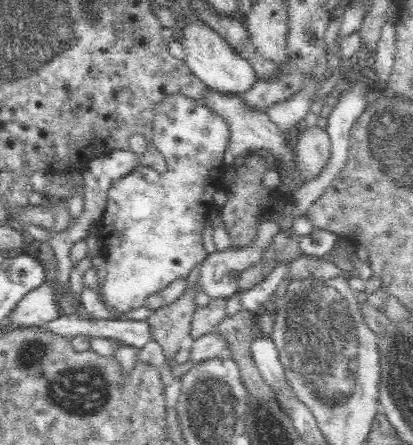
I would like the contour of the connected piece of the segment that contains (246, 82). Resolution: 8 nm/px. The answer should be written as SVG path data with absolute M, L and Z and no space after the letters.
M186 17L186 23L182 27L182 39L179 43L185 53L183 58L185 64L192 71L191 75L198 84L210 86L217 92L236 94L242 97L256 81L257 77L252 64L238 55L216 30L202 20Z

